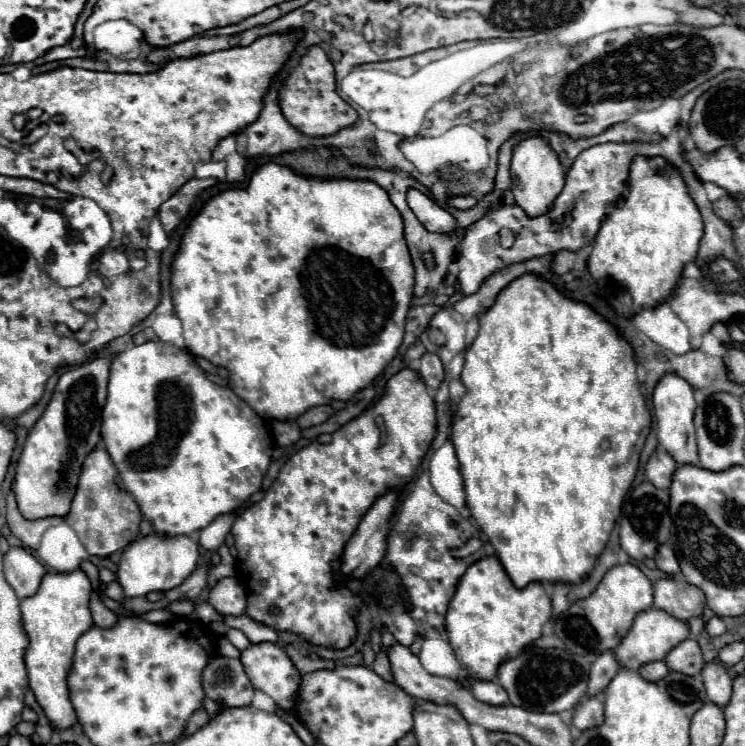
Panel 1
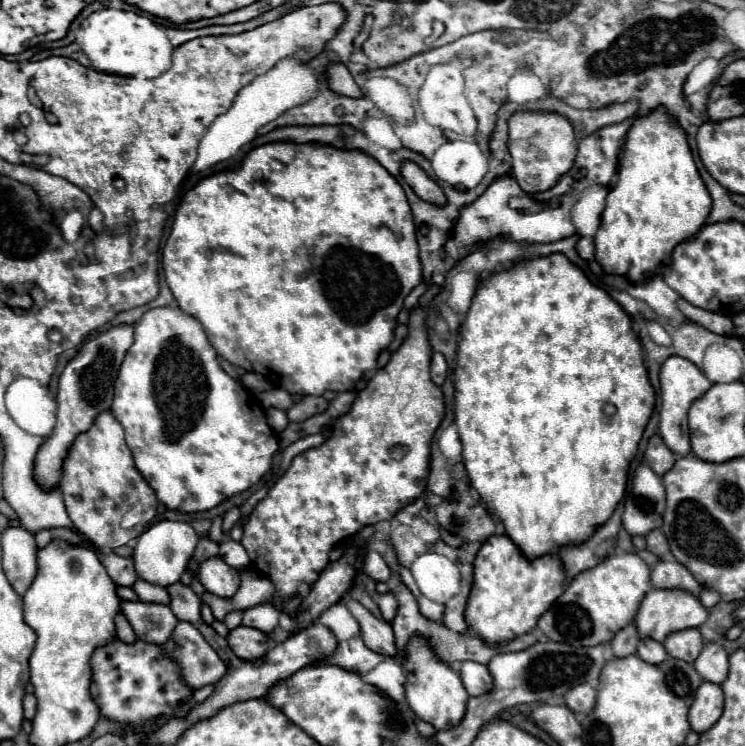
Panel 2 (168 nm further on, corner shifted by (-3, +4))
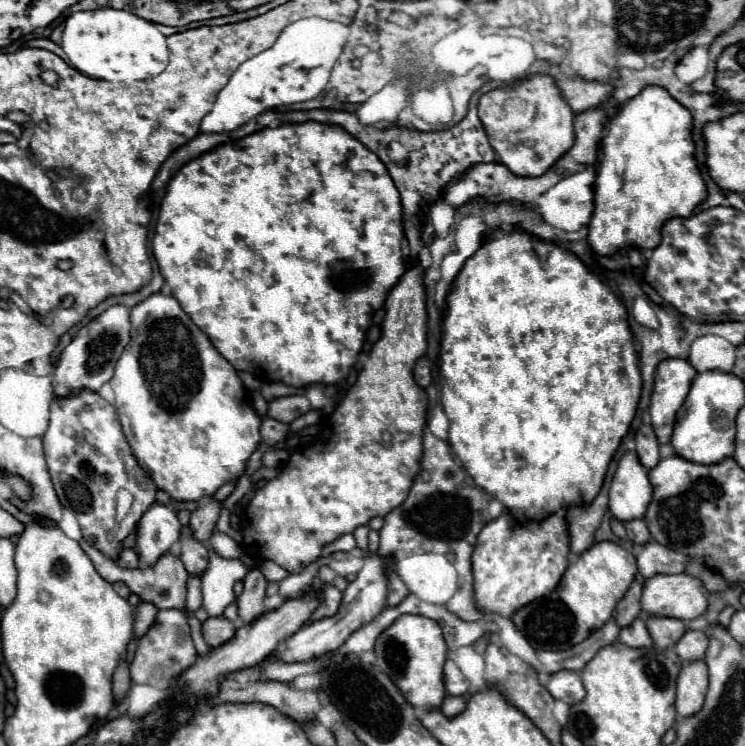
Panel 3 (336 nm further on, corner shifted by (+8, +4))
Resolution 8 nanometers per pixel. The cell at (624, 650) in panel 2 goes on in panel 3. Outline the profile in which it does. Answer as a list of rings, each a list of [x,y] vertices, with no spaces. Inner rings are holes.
[[[636,578],[634,584],[630,586],[630,590],[626,592],[626,596],[618,602],[616,606],[616,614],[614,620],[618,624],[618,628],[626,628],[632,624],[634,618],[640,616],[640,590],[642,590],[642,578]]]

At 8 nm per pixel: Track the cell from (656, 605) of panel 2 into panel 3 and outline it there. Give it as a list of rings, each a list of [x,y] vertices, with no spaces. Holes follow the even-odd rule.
[[[690,574],[654,576],[642,588],[642,618],[664,616],[678,620],[694,620],[706,612],[708,600],[702,582]]]

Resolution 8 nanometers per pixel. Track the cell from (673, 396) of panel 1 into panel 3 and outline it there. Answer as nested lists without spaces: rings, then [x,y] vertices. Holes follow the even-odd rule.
[[[668,358],[656,368],[654,392],[650,402],[650,418],[654,434],[660,444],[668,444],[672,438],[676,412],[684,404],[688,388],[696,376],[696,370],[688,360]]]

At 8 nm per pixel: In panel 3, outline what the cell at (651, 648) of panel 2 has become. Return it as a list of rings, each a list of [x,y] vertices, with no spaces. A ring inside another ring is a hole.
[[[636,618],[628,628],[620,630],[620,642],[630,648],[650,648],[652,646],[648,628],[640,618]]]

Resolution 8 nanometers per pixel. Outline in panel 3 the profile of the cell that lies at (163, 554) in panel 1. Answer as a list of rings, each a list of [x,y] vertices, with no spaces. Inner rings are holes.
[[[152,504],[152,508],[140,518],[136,532],[136,552],[142,566],[152,566],[160,556],[168,554],[170,548],[180,540],[182,524],[168,506]]]

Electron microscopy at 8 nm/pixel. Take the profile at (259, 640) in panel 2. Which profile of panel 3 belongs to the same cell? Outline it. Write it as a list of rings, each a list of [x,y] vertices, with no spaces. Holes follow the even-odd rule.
[[[218,616],[218,618],[208,618],[204,624],[202,624],[202,634],[204,634],[204,640],[212,646],[212,648],[218,648],[226,642],[230,642],[236,634],[236,626],[234,622],[230,622],[228,618],[224,616]]]

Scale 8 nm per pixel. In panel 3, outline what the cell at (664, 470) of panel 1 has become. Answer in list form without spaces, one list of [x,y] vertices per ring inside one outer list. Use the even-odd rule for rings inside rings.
[[[650,424],[640,426],[636,432],[636,452],[646,470],[652,470],[660,462],[658,448],[660,448],[660,444],[652,432],[652,426]]]

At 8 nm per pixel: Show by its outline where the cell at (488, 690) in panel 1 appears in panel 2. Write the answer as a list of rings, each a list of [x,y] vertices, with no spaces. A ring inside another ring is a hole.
[[[463,662],[461,664],[461,680],[469,696],[481,696],[493,688],[491,674],[487,672],[485,664],[479,662]]]

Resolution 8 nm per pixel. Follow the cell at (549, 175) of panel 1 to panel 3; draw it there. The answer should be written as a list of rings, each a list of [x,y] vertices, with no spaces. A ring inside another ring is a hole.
[[[530,76],[512,88],[484,94],[478,104],[478,116],[500,162],[520,178],[542,176],[574,144],[574,114],[550,76]]]

